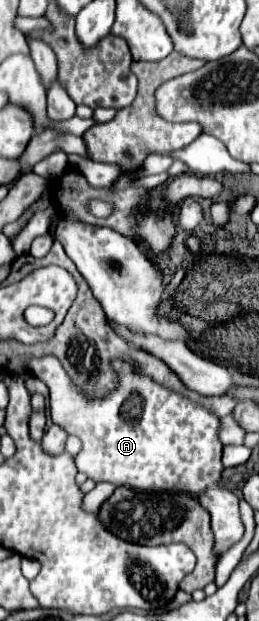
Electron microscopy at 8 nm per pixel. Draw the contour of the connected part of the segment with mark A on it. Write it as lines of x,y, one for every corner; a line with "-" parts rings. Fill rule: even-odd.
55,355
31,357
27,359
29,371
41,379
49,387
49,405
51,405
51,419
59,425
65,425
71,435
77,435
83,443
81,453
75,457
77,469
87,473
87,477
95,481
109,481
113,485
125,485
131,489
141,491
187,491
199,499
199,503
211,515
211,529
215,533
215,551
221,555
233,543
243,537
243,521
239,515
239,499
235,493
223,493
225,489
219,487
219,477
223,471
221,465
221,449
223,443
219,441
219,427
221,419
205,409
203,405
171,391
145,377
133,369
123,359
113,359
113,371
117,373
117,387
103,395
103,397
87,397
85,389
81,389
63,369
61,361

